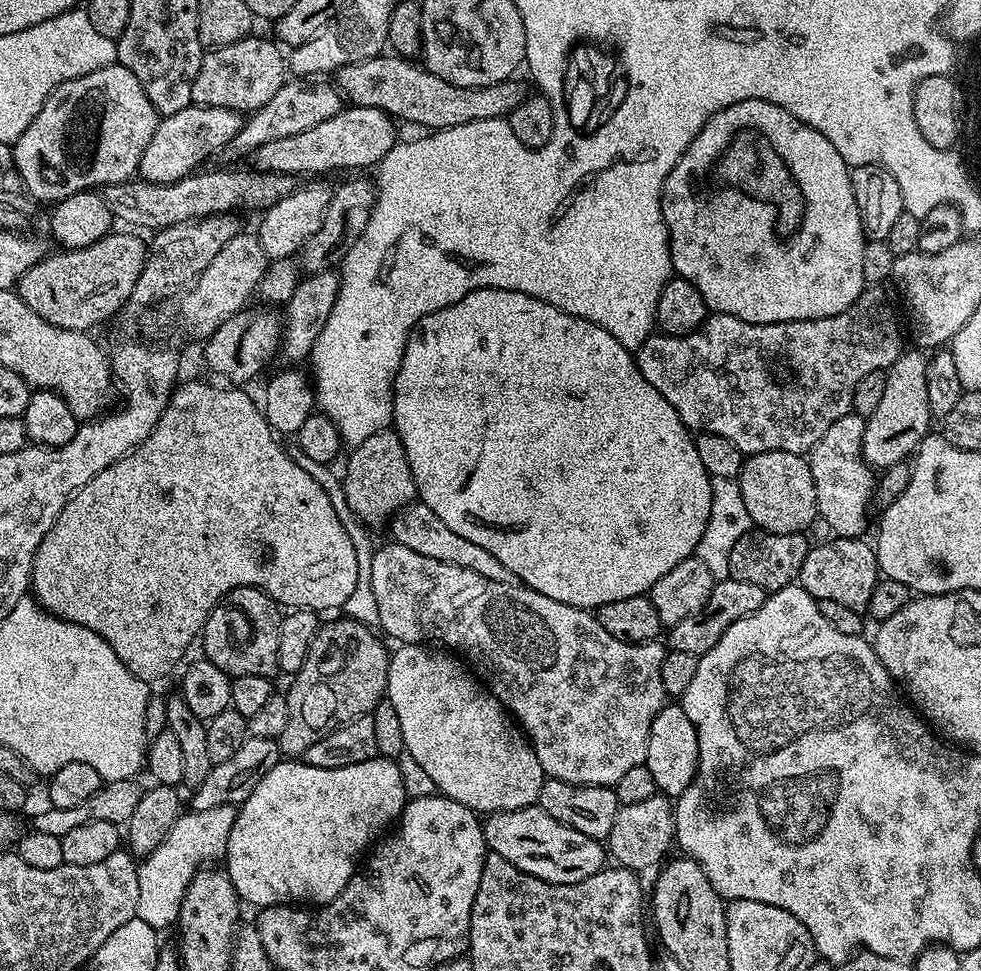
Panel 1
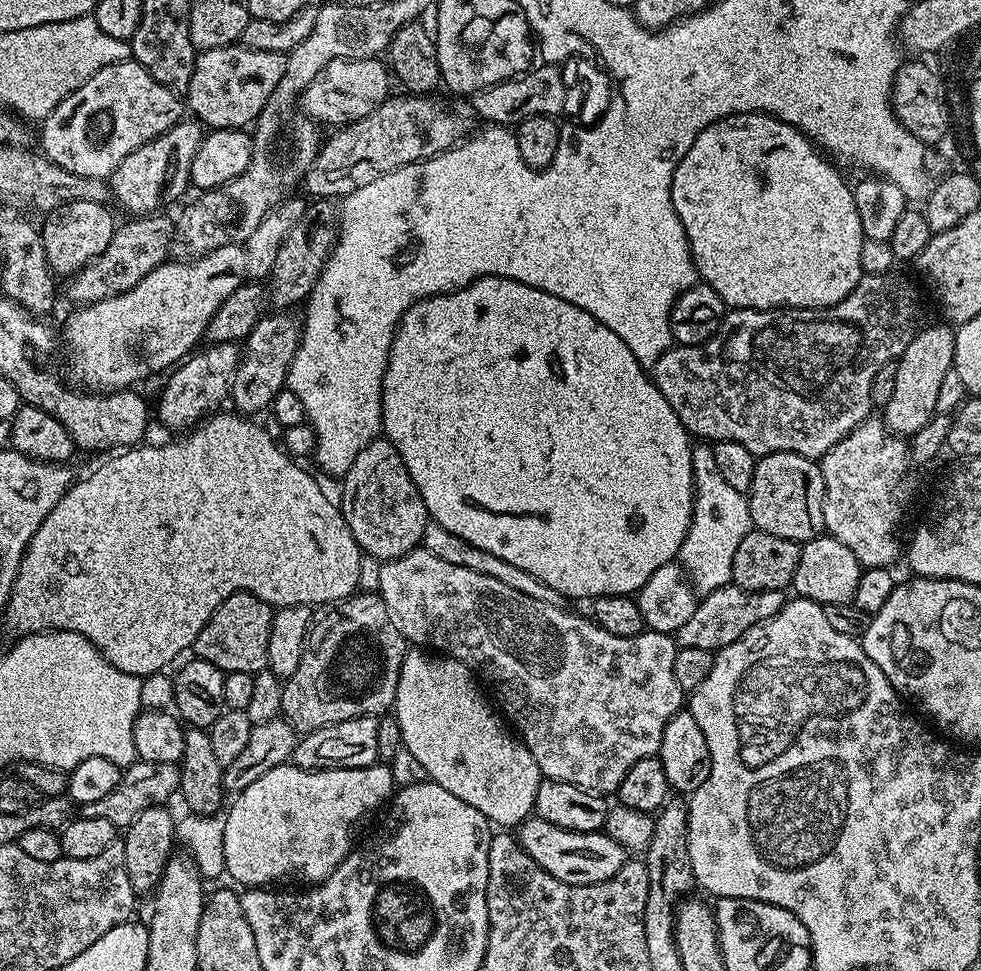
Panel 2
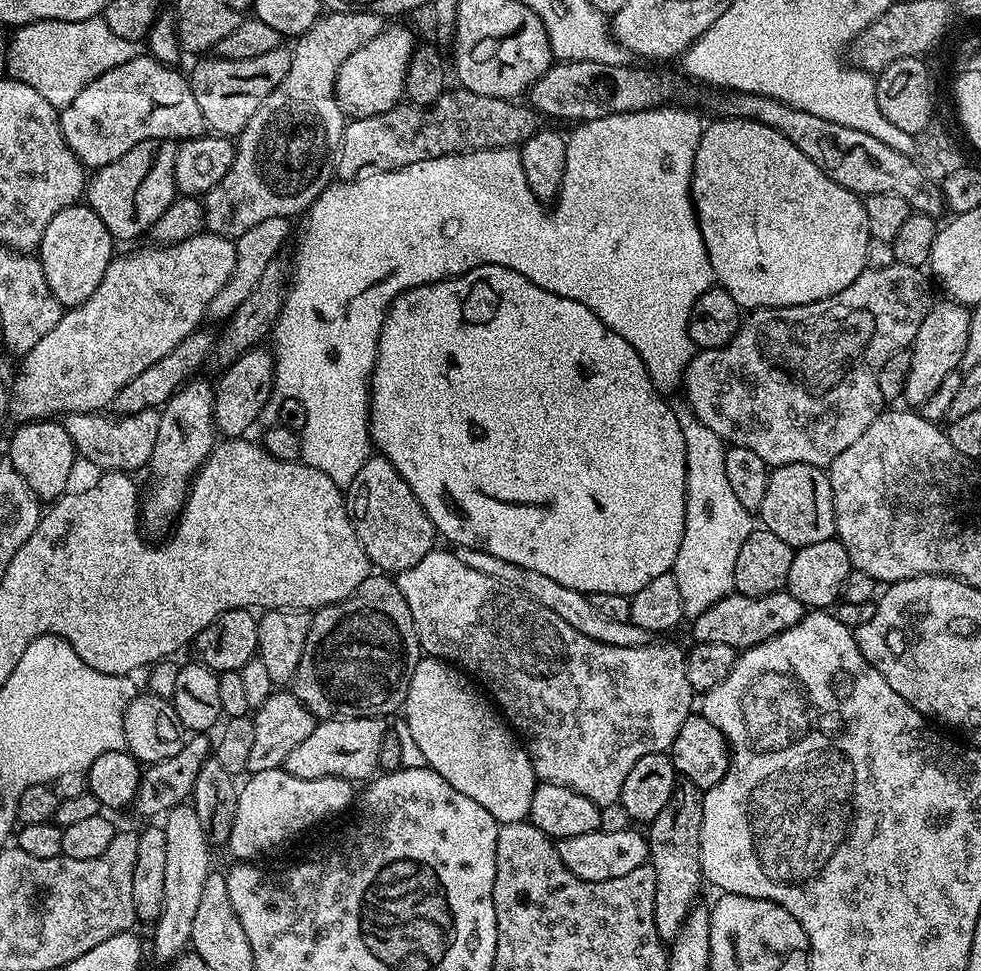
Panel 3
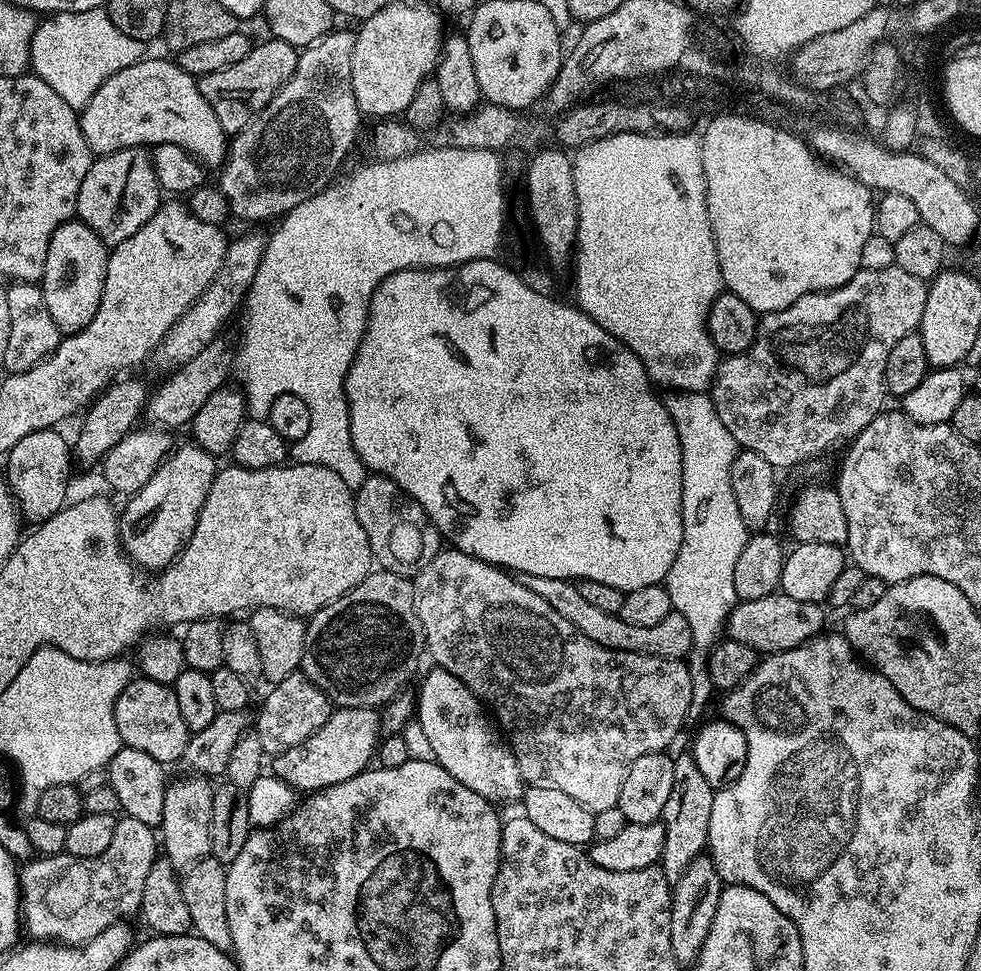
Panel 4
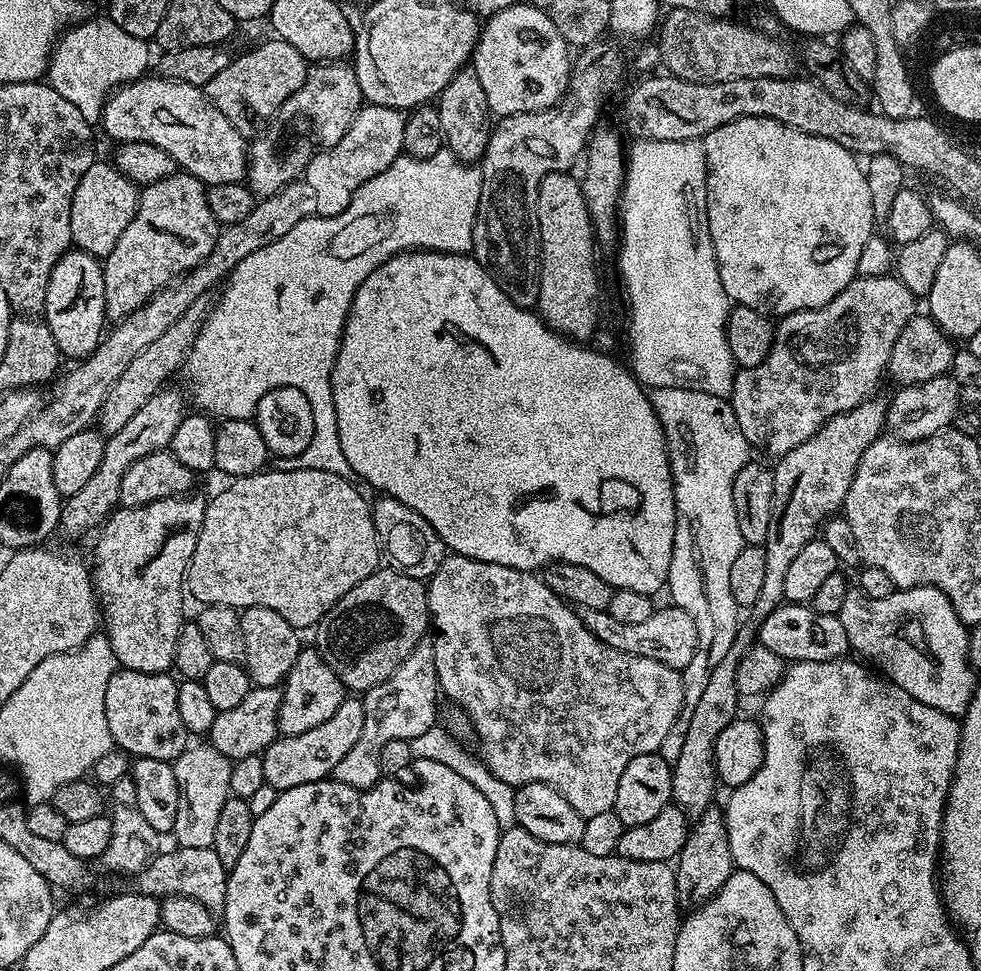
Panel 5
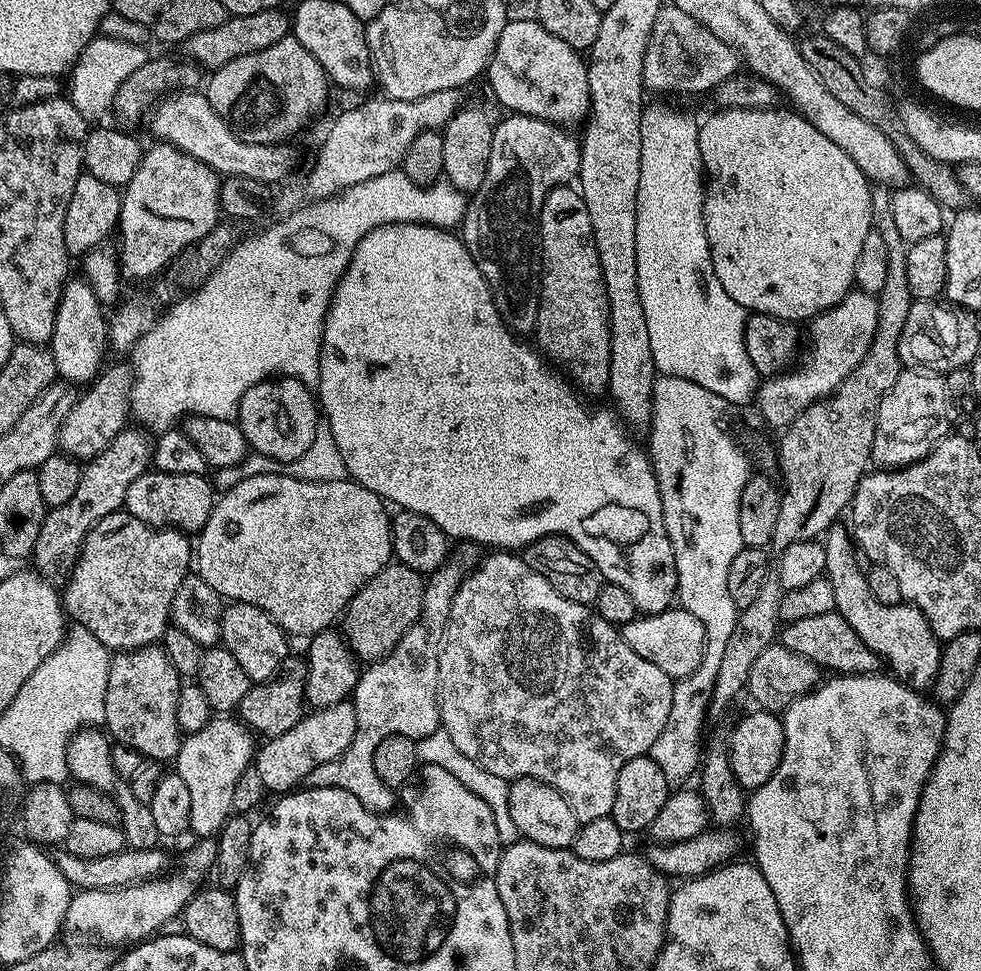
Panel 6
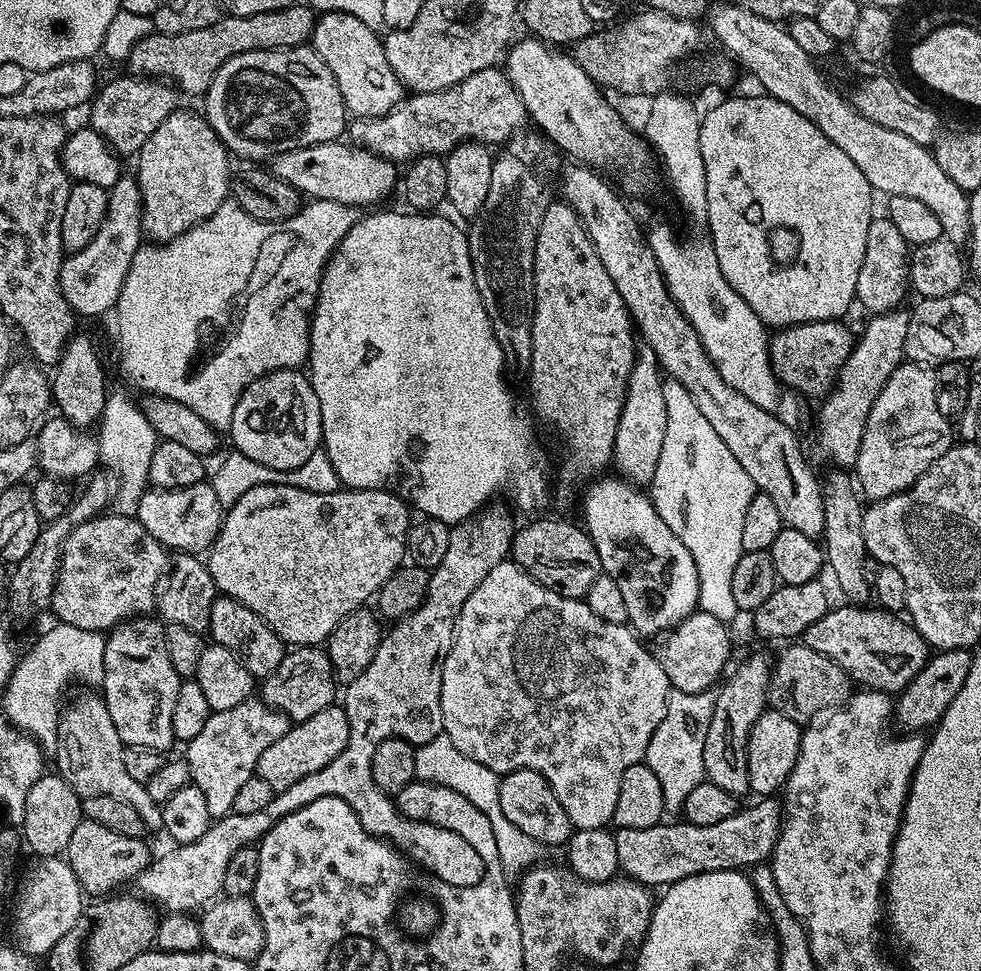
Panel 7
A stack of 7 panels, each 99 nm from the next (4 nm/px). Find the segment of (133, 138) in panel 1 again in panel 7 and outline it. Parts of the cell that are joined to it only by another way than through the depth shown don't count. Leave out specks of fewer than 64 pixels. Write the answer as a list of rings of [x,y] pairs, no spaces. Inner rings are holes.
[[[348,142],[306,146],[281,156],[273,156],[270,161],[271,172],[282,178],[282,182],[294,186],[305,197],[353,206],[376,204],[394,192],[398,184],[396,168],[397,165],[385,156],[375,156],[367,148],[353,146]]]

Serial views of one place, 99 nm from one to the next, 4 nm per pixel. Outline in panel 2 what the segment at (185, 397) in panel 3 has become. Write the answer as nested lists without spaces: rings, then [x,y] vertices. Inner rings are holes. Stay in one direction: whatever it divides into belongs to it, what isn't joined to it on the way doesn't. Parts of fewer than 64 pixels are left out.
[[[208,344],[175,365],[167,373],[168,381],[160,392],[161,422],[168,428],[191,430],[201,420],[213,415],[223,405],[220,403],[229,399],[232,379],[240,365],[241,355],[241,349],[236,344]]]

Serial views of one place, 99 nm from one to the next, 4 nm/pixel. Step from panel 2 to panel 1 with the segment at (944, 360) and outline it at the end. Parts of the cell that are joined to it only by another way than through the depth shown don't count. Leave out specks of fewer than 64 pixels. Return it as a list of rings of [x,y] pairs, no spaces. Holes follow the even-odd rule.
[[[905,350],[886,369],[886,390],[882,393],[882,402],[874,409],[874,414],[865,419],[862,436],[864,458],[873,469],[883,470],[894,466],[894,462],[908,460],[929,435],[931,428],[928,427],[934,423],[934,417],[930,410],[929,391],[926,390],[928,361],[929,357],[923,351]]]

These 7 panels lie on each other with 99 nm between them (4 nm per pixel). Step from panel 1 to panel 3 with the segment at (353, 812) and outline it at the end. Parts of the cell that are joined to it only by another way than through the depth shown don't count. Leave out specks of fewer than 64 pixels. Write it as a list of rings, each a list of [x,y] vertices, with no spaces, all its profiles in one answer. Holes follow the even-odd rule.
[[[283,768],[274,770],[262,770],[253,772],[247,777],[249,780],[245,784],[239,785],[238,810],[234,814],[234,830],[230,830],[230,838],[226,845],[236,855],[235,859],[240,862],[252,862],[263,852],[268,852],[271,848],[280,848],[287,840],[292,840],[295,836],[300,836],[303,832],[311,830],[315,824],[320,824],[323,820],[328,820],[331,816],[336,816],[339,812],[347,813],[354,804],[353,781],[343,780],[337,776],[330,778],[294,778],[294,774],[285,772]]]

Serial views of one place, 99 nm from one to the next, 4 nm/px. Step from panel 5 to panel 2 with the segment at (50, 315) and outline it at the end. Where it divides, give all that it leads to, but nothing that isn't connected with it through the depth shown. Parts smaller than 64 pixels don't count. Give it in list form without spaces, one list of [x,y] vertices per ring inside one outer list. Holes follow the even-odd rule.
[[[66,202],[43,217],[40,228],[42,246],[46,250],[48,266],[57,277],[71,278],[90,261],[110,246],[110,238],[118,227],[118,220],[112,217],[111,207],[98,202]]]

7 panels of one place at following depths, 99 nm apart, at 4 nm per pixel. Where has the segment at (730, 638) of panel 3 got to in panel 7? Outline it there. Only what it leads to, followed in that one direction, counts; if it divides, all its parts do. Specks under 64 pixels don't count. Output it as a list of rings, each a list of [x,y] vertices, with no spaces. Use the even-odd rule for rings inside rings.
[[[868,606],[848,607],[852,608],[833,607],[822,618],[818,618],[818,622],[814,622],[814,626],[810,626],[804,631],[802,643],[810,650],[818,650],[818,654],[826,654],[826,658],[830,658],[838,666],[842,666],[848,679],[857,685],[873,692],[899,694],[928,661],[930,645],[922,638],[918,629],[913,628],[907,619],[901,618],[897,613],[885,612],[879,606],[871,606],[872,608],[864,608]]]

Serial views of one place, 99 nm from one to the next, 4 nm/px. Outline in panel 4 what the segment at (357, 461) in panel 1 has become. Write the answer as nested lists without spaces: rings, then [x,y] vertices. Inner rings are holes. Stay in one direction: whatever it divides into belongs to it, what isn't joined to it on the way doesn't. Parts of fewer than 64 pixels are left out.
[[[369,474],[354,495],[358,522],[366,530],[370,550],[381,569],[412,578],[442,550],[440,532],[430,522],[426,510],[390,478]]]

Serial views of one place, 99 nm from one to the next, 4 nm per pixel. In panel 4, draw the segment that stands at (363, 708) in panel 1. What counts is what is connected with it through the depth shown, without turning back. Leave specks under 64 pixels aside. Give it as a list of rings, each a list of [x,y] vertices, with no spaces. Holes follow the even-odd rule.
[[[373,570],[354,590],[330,602],[307,621],[304,634],[304,657],[300,668],[304,677],[328,695],[336,708],[383,709],[395,696],[401,695],[408,679],[425,655],[424,631],[416,609],[416,585],[407,576],[387,570]]]

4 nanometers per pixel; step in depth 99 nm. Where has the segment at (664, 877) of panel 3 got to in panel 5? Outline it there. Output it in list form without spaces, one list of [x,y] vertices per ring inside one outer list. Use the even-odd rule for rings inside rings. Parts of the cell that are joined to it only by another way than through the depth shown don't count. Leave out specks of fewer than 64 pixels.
[[[744,626],[737,627],[734,646],[726,653],[726,658],[714,666],[714,674],[710,674],[710,683],[707,684],[702,699],[698,706],[694,706],[694,714],[690,714],[690,722],[686,730],[686,738],[682,741],[682,754],[678,754],[676,760],[671,761],[672,766],[672,799],[677,808],[690,818],[699,817],[707,808],[713,807],[718,789],[716,779],[716,763],[714,762],[714,746],[718,742],[718,734],[730,726],[732,720],[737,719],[742,703],[742,697],[738,690],[736,675],[738,674],[738,662],[742,654],[751,648],[754,643],[754,632]]]

